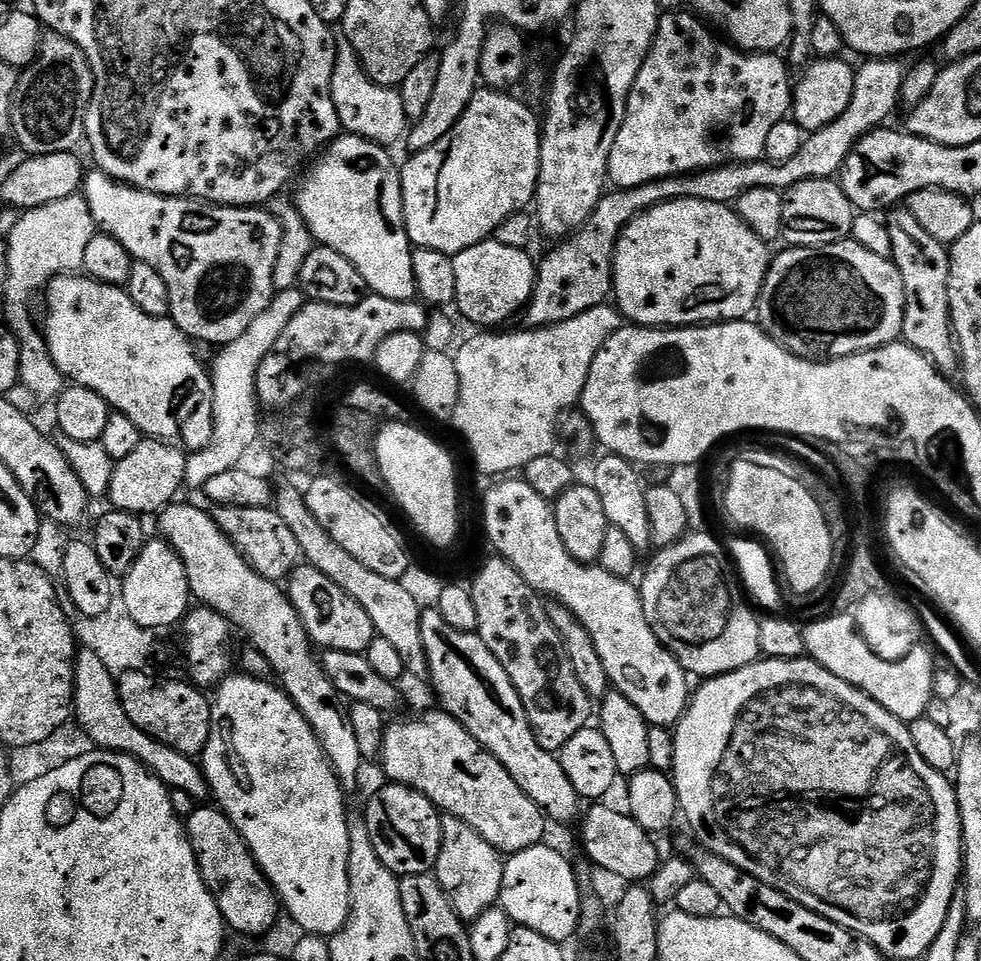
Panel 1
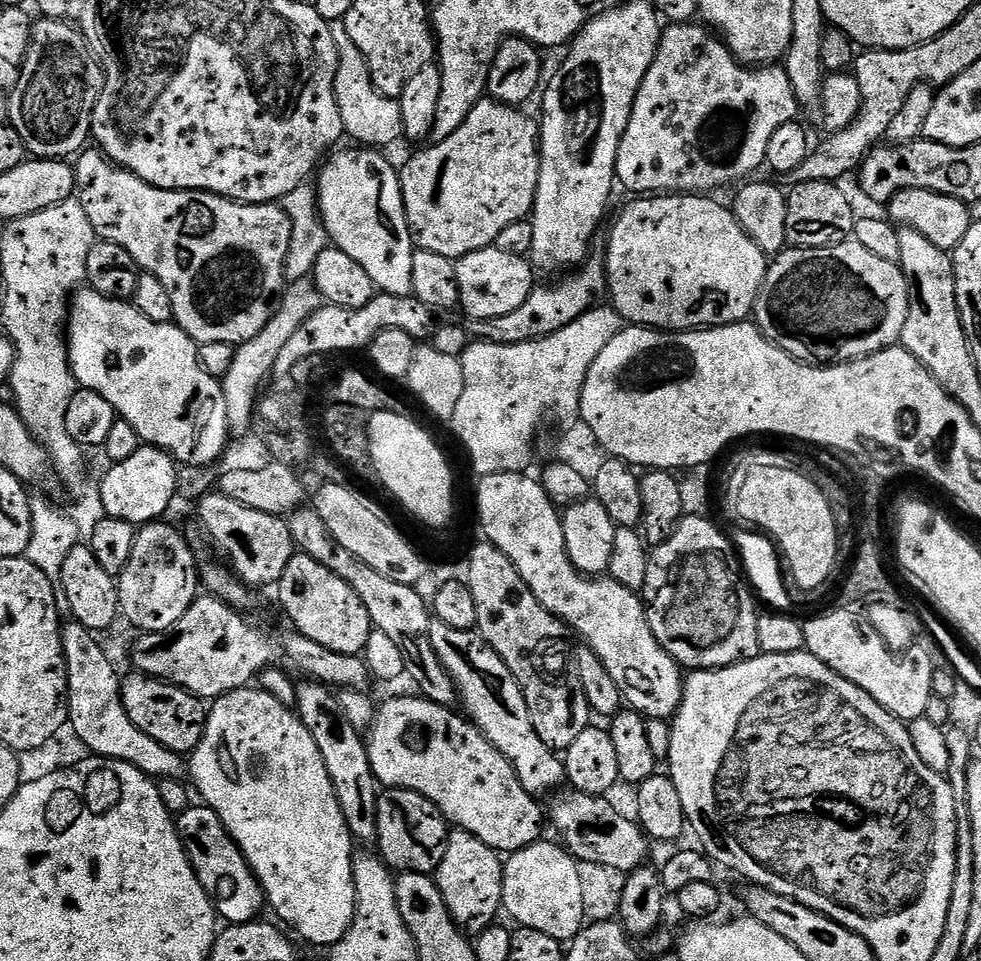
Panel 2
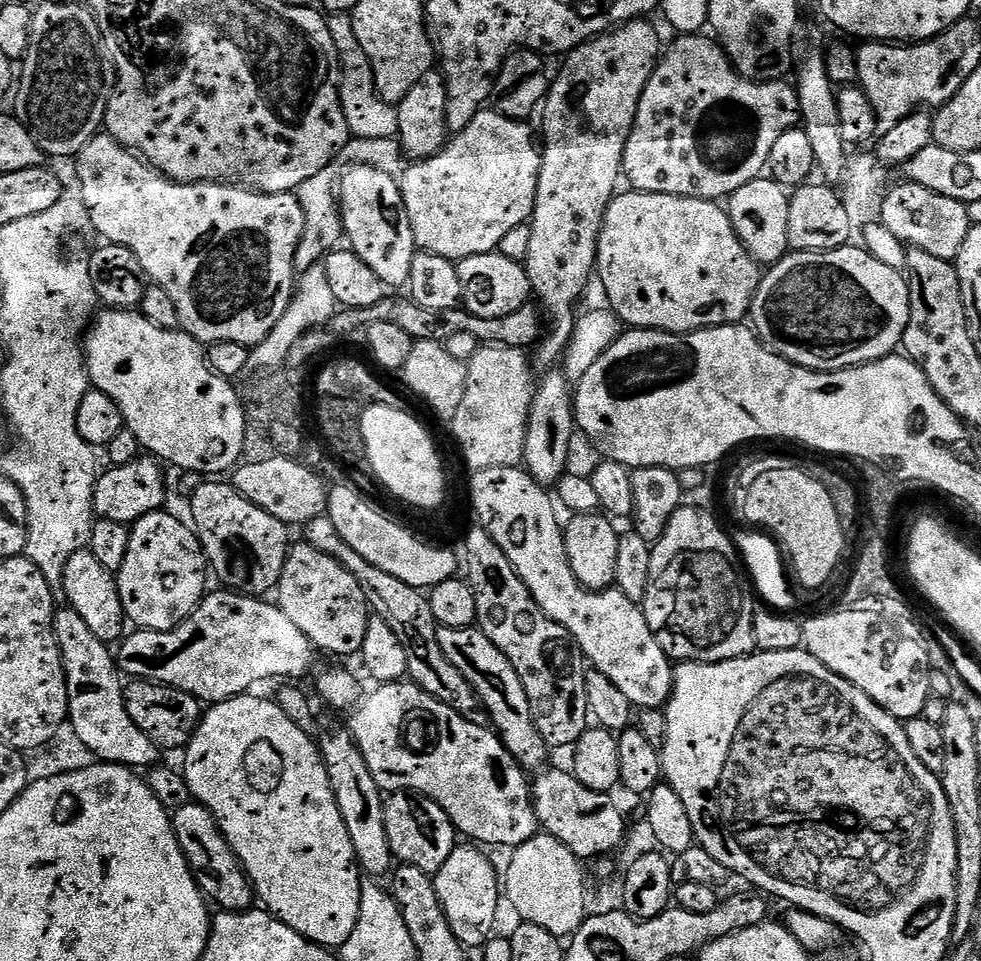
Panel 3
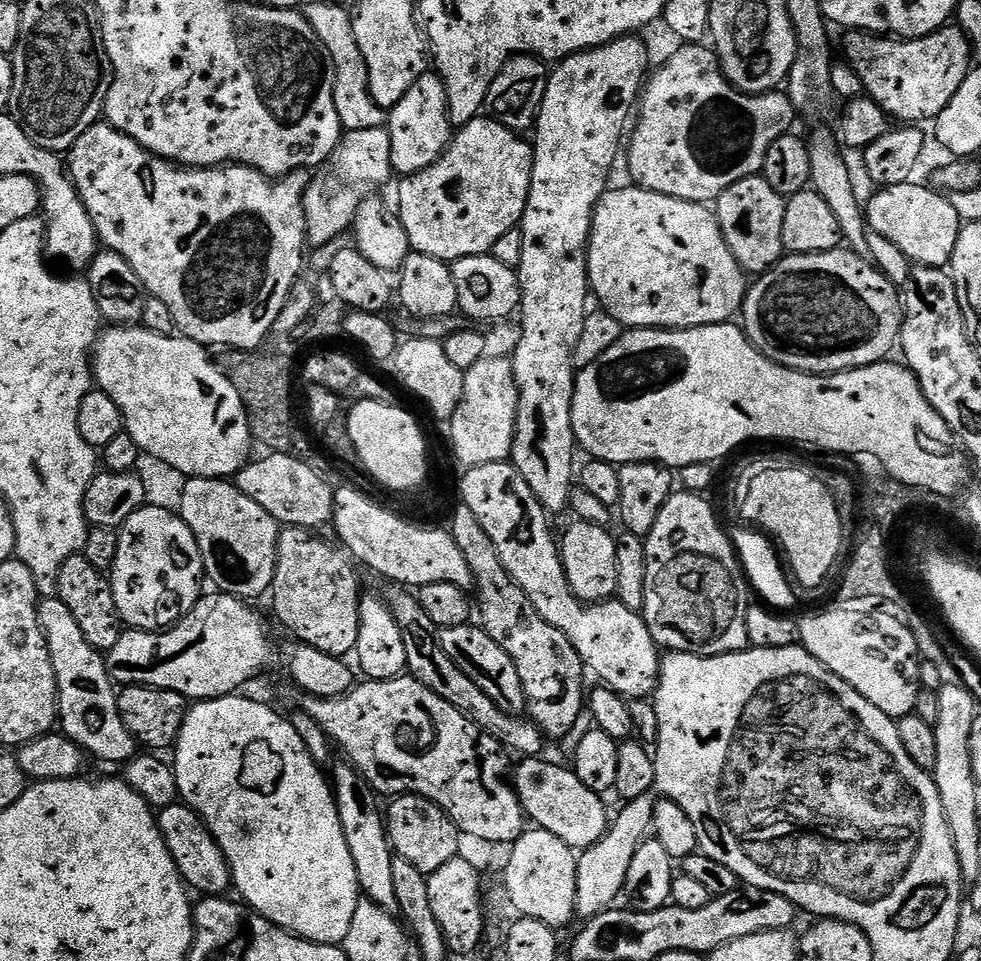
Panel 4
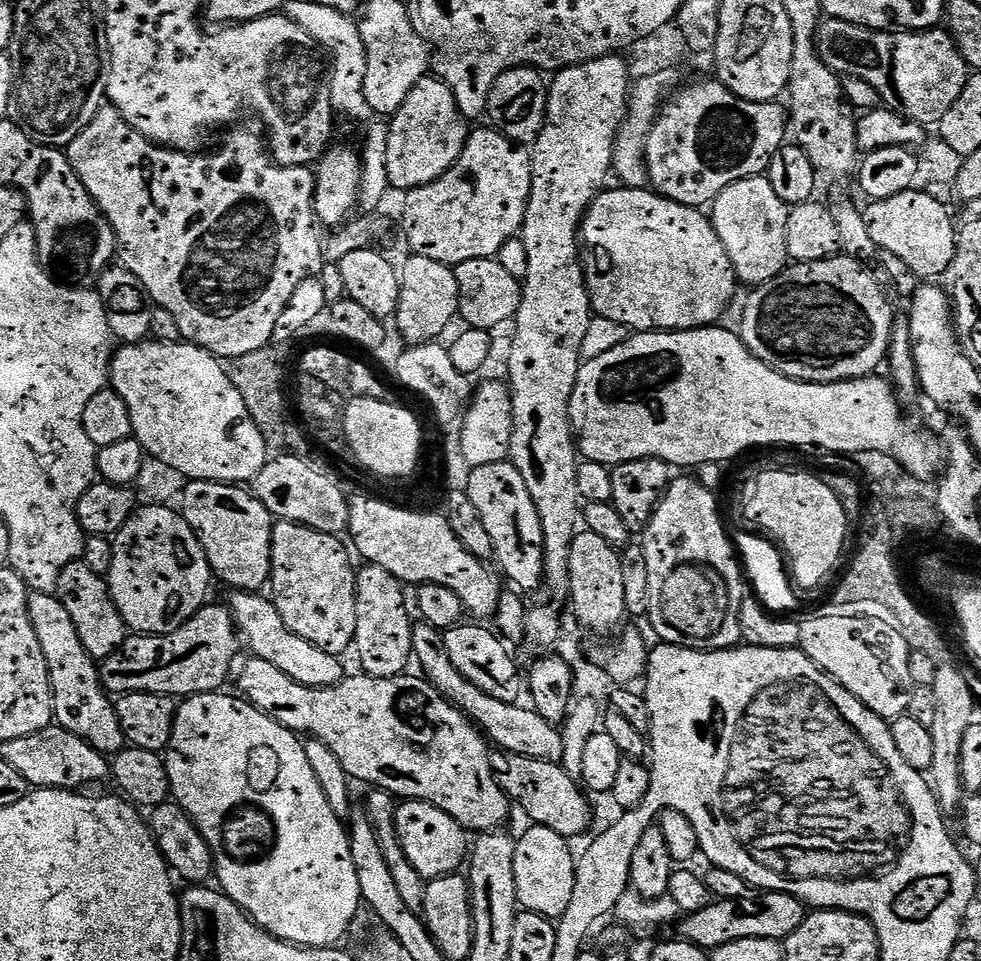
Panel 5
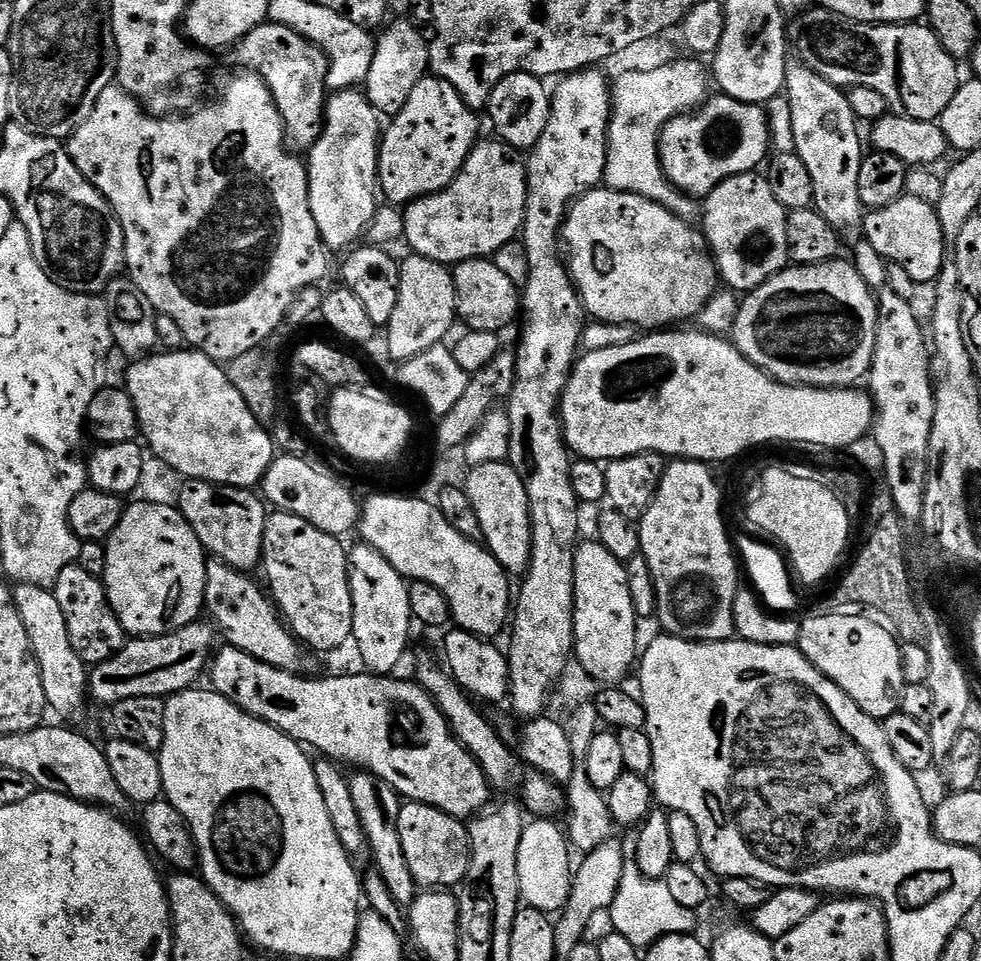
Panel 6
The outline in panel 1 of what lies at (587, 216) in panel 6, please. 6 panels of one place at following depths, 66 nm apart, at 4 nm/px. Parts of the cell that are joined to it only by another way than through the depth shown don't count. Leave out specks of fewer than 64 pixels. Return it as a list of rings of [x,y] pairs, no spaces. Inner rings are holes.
[[[668,200],[665,204],[655,204],[641,216],[635,216],[624,231],[620,233],[620,241],[616,243],[616,261],[612,263],[612,283],[614,285],[614,300],[620,309],[620,315],[625,321],[641,328],[667,328],[669,326],[703,326],[718,324],[729,320],[742,320],[757,311],[760,302],[760,291],[768,273],[770,255],[769,245],[740,217],[735,207],[701,200]]]

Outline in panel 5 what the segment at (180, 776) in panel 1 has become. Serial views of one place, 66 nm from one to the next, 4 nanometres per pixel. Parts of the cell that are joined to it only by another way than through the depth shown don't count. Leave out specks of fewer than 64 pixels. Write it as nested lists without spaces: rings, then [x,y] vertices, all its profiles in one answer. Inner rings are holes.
[[[32,592],[28,597],[28,613],[38,634],[38,646],[42,646],[42,654],[46,654],[55,723],[70,734],[78,734],[78,738],[90,742],[94,750],[105,754],[119,752],[126,741],[122,726],[118,726],[116,705],[109,693],[104,691],[97,661],[92,659],[86,646],[82,646],[82,638],[78,638],[78,630],[74,630],[74,622],[70,622],[66,606],[62,606],[55,594]]]

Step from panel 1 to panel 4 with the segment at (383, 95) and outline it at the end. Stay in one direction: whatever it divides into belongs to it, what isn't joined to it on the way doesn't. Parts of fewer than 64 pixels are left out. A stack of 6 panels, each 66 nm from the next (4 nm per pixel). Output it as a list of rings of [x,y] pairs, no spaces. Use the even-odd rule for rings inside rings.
[[[307,4],[303,5],[303,14],[314,26],[318,38],[322,38],[330,58],[336,64],[334,106],[338,110],[340,125],[347,131],[385,127],[386,112],[385,109],[376,105],[370,94],[370,78],[366,70],[366,58],[362,58],[362,50],[358,50],[349,9],[339,8],[336,4]]]

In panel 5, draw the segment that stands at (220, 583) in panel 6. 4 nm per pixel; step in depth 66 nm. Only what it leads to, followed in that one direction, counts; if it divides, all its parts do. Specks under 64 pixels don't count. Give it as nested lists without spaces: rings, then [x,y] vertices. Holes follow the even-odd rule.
[[[235,590],[227,594],[226,606],[232,612],[232,622],[251,655],[262,658],[262,662],[270,662],[270,666],[278,666],[282,674],[294,678],[294,682],[302,686],[325,688],[344,679],[345,661],[334,654],[326,654],[326,650],[318,650],[318,646],[314,646],[314,642],[306,642],[306,638],[298,638],[298,634],[294,634],[286,622],[282,622],[282,614],[278,614],[275,604],[267,595]]]

